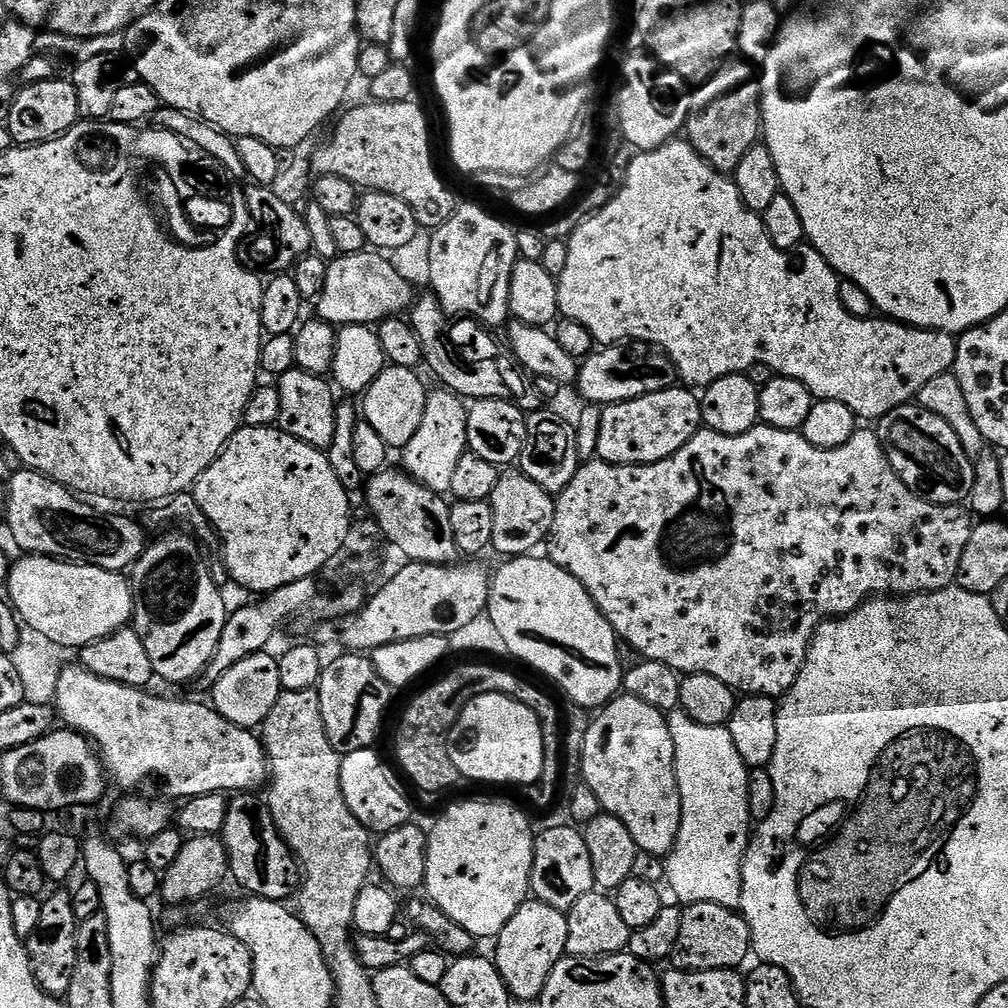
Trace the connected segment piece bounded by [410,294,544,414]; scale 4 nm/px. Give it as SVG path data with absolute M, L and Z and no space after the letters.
M431 294L417 295L410 309L410 323L418 342L422 342L424 364L438 379L443 387L461 399L508 400L519 405L525 413L541 411L543 397L524 380L525 373L520 369L512 354L498 344L483 325L471 318L456 321L445 312L438 298Z

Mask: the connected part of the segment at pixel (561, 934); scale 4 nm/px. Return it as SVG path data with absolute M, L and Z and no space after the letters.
M529 898L506 922L500 931L496 944L494 963L506 982L508 992L513 1001L539 1001L542 990L546 986L546 978L550 978L550 970L566 955L566 934L568 933L568 917L554 906L546 906L546 902Z

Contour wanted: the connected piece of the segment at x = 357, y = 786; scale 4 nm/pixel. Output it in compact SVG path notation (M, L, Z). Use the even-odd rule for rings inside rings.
M371 747L347 753L340 762L340 781L342 798L346 798L346 806L350 806L354 818L358 818L358 822L369 833L383 834L398 830L398 826L413 819L412 804L403 786L396 781L397 773L392 773L384 765L383 758L376 751L375 747Z

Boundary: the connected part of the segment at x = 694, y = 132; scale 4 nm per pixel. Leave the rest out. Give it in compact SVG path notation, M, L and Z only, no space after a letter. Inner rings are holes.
M740 58L725 62L709 80L691 93L691 98L688 120L683 130L688 144L706 163L714 166L714 170L735 173L738 162L742 162L745 154L762 136L757 69Z

